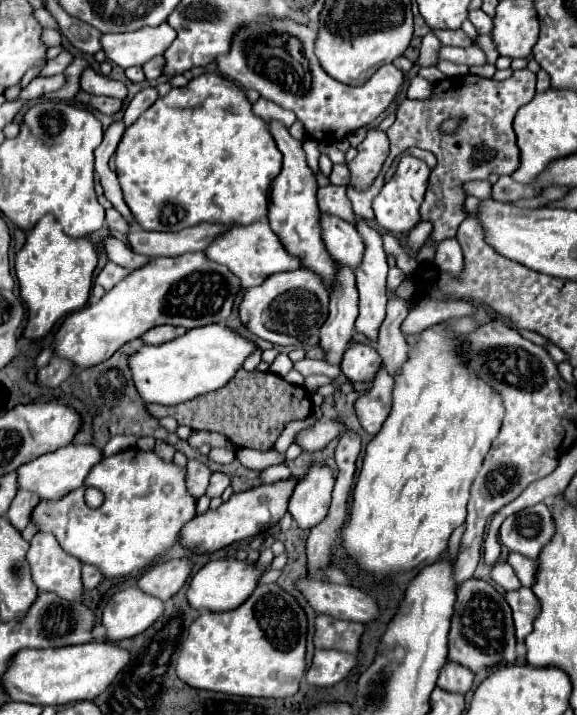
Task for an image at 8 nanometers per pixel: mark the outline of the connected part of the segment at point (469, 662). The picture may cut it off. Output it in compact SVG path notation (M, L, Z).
M468 578L458 588L456 612L452 616L448 660L460 662L474 674L498 664L510 664L516 660L516 638L512 612L504 596L486 580Z

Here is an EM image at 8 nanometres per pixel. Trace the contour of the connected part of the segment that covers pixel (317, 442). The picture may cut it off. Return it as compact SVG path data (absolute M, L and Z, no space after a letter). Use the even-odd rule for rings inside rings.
M318 420L316 424L298 432L294 442L302 448L302 452L316 452L322 450L330 440L338 438L340 432L342 432L340 420Z

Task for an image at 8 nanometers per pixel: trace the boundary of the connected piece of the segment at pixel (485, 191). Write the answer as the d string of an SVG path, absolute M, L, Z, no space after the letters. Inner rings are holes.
M470 182L470 184L464 186L464 190L466 190L466 194L484 200L484 198L490 198L492 184L490 184L490 182Z

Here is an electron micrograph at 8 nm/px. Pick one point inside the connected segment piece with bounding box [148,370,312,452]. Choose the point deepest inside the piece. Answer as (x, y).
(251, 411)

